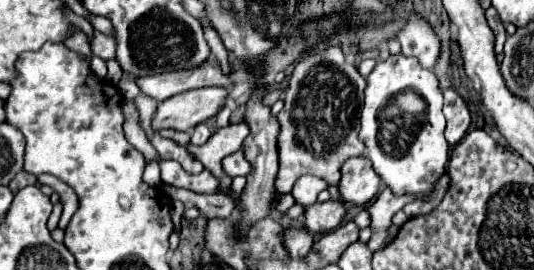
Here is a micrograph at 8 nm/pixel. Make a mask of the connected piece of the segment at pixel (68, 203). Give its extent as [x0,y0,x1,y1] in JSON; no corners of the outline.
[38,175,78,229]

